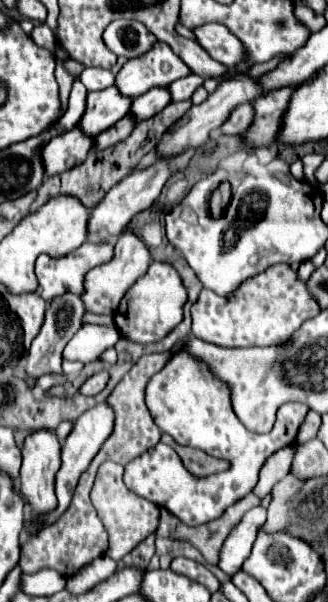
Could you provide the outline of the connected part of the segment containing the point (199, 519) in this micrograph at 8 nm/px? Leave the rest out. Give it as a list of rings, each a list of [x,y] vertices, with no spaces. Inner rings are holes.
[[[187,352],[175,354],[167,362],[167,366],[149,380],[145,400],[155,424],[159,424],[161,432],[173,436],[177,444],[203,450],[207,454],[213,454],[215,458],[223,458],[229,462],[229,468],[225,472],[217,472],[207,478],[193,478],[183,468],[175,450],[159,442],[155,448],[143,452],[125,466],[123,480],[129,490],[137,492],[141,498],[153,504],[167,508],[189,526],[199,526],[219,518],[223,510],[252,491],[257,484],[261,466],[273,452],[295,442],[299,426],[309,412],[307,404],[283,404],[283,408],[279,408],[277,412],[273,430],[267,434],[255,434],[247,430],[235,416],[231,400],[227,396],[227,386],[211,376],[207,366],[199,364]]]

